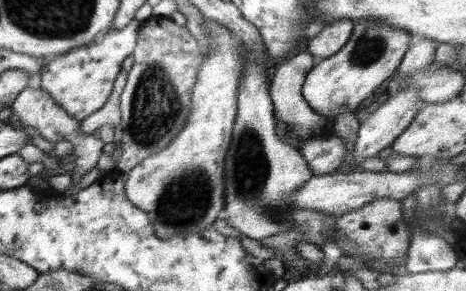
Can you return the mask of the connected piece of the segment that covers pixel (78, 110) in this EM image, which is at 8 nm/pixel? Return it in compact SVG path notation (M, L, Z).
M133 18L125 27L105 31L81 49L53 57L41 69L40 87L51 95L56 106L60 106L73 120L80 123L107 103L115 80L122 71L123 61L135 49L141 24Z

